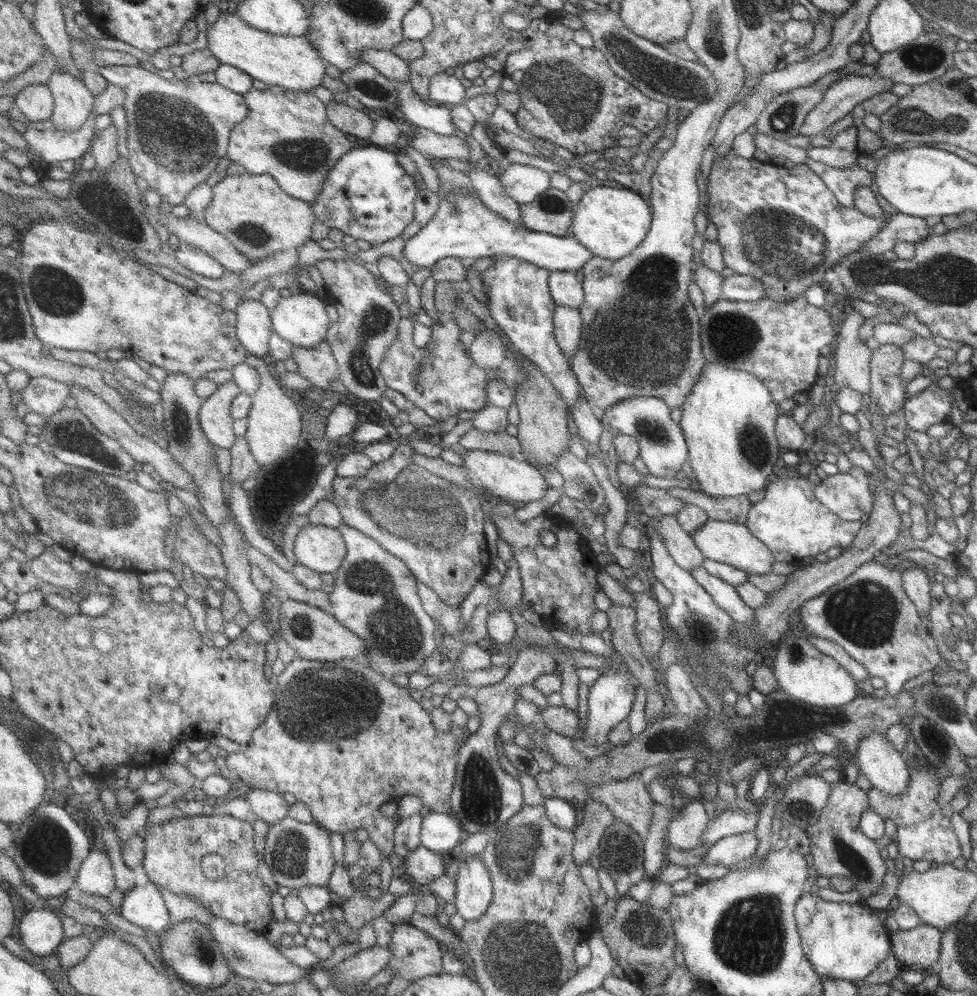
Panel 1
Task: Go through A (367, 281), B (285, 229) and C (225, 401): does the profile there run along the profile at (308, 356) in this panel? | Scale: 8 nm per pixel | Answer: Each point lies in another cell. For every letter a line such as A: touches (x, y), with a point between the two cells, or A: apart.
A: touches (334, 355)
B: apart
C: apart

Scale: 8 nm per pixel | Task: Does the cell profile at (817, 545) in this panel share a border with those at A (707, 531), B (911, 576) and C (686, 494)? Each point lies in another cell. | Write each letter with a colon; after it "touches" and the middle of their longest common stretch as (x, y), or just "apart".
A: touches (759, 540)
B: apart
C: touches (746, 513)

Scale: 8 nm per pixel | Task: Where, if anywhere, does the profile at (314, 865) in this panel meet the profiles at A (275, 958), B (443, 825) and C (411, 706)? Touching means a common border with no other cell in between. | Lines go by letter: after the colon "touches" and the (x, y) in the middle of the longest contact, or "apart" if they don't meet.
A: apart
B: apart
C: touches (322, 826)

